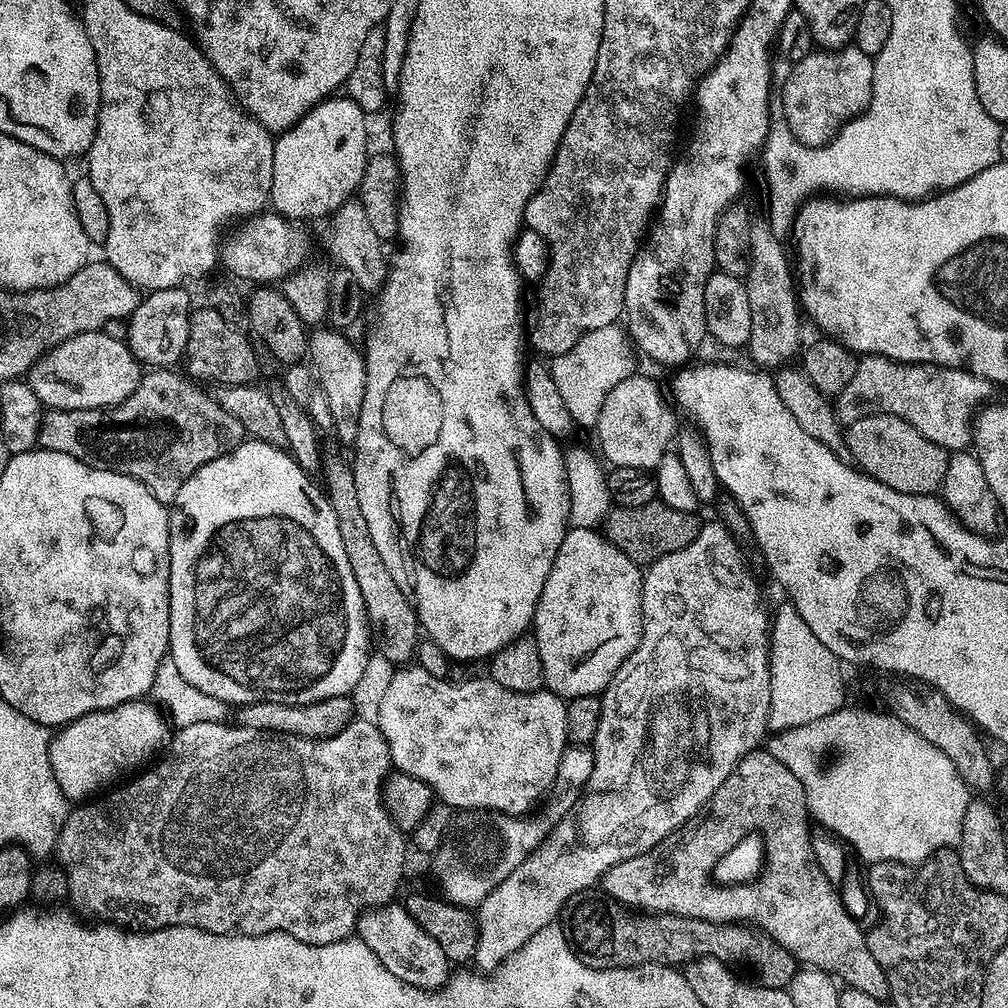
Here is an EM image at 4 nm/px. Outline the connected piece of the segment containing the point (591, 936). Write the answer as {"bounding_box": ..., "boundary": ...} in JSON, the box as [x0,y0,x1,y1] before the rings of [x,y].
{"bounding_box":[562,890,798,989],"boundary":[[[585,890],[570,897],[562,913],[566,935],[576,957],[592,968],[633,968],[643,964],[683,966],[707,956],[725,962],[746,956],[756,966],[763,987],[782,989],[787,989],[798,970],[798,962],[786,946],[743,923],[715,924],[702,918],[667,914],[652,914],[644,918],[648,920],[631,920],[624,916],[621,905],[609,902],[603,895],[592,894]]]}

